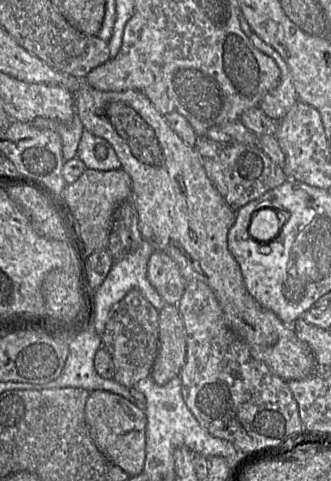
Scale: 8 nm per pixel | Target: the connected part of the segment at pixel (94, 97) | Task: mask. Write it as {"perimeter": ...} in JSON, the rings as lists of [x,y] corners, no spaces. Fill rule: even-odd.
{"perimeter":[[[86,84],[73,93],[73,99],[75,113],[84,130],[110,143],[121,162],[121,168],[131,178],[133,203],[142,238],[171,257],[187,283],[199,280],[211,288],[229,327],[247,343],[252,355],[264,362],[273,373],[285,381],[311,375],[315,368],[315,356],[310,347],[297,337],[290,325],[260,305],[248,292],[240,265],[229,251],[227,243],[229,229],[235,223],[236,211],[228,206],[208,179],[195,147],[187,146],[171,129],[164,116],[139,91],[100,91]]]}

